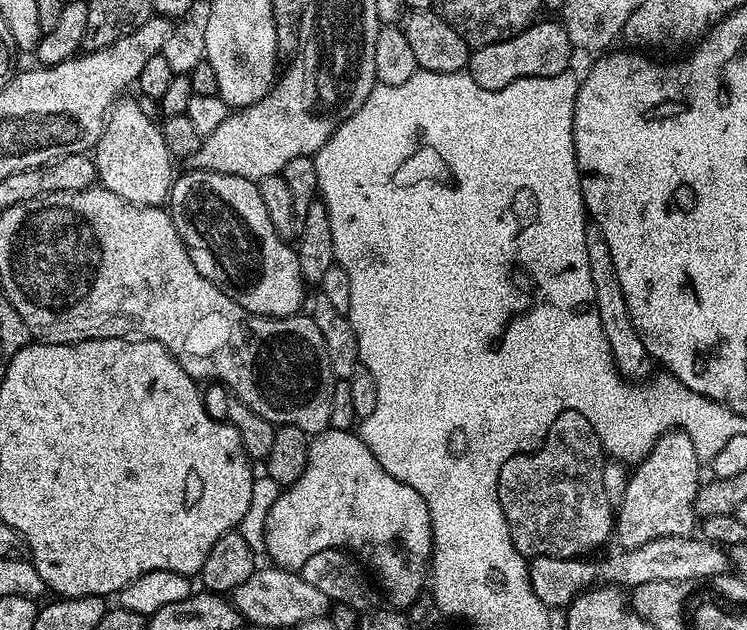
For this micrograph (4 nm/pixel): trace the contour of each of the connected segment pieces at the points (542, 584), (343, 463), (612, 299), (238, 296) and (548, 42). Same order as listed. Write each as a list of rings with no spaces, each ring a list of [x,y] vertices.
[[[692,536],[658,538],[654,542],[646,542],[646,546],[616,550],[613,556],[608,556],[605,560],[592,559],[596,558],[531,557],[528,560],[528,577],[534,594],[538,594],[538,602],[542,602],[550,610],[564,610],[580,593],[587,592],[593,586],[623,586],[631,590],[638,584],[659,580],[711,581],[717,576],[725,575],[730,568],[728,553],[721,545]]]
[[[333,427],[311,437],[302,478],[283,489],[271,506],[265,522],[264,552],[275,567],[299,572],[313,554],[331,548],[359,558],[382,592],[384,587],[385,594],[392,599],[389,600],[391,607],[397,610],[408,610],[419,598],[420,591],[423,588],[425,591],[432,563],[432,523],[422,494],[418,494],[414,486],[406,486],[406,482],[398,482],[398,478],[386,474],[382,462],[370,454],[366,442],[362,442],[355,431],[343,432]]]
[[[589,223],[586,230],[586,258],[590,258],[590,278],[594,278],[598,319],[602,322],[602,334],[606,334],[606,342],[610,342],[612,360],[625,380],[647,381],[653,375],[654,361],[630,318],[630,310],[626,310],[626,298],[622,295],[622,286],[618,286],[618,274],[614,271],[614,258],[610,258],[610,246],[606,246],[602,230],[598,230],[598,226],[594,223]]]
[[[188,170],[185,176],[177,175],[173,179],[170,211],[194,266],[198,266],[206,279],[234,298],[238,306],[259,316],[295,316],[303,309],[300,307],[304,304],[306,282],[298,266],[296,249],[274,230],[274,222],[270,222],[270,214],[266,214],[266,206],[262,203],[262,194],[258,194],[257,181],[234,174]]]
[[[540,18],[502,42],[475,49],[468,57],[466,71],[478,86],[482,86],[482,90],[502,90],[510,86],[510,82],[518,82],[522,78],[550,78],[567,72],[572,55],[574,49],[563,23],[556,21],[555,24],[552,20]]]

